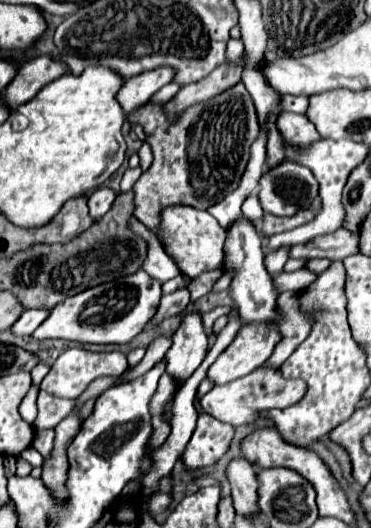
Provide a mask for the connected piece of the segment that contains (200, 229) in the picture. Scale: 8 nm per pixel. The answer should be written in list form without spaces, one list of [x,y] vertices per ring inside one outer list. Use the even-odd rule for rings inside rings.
[[[166,207],[166,211],[162,211],[160,233],[164,237],[166,253],[174,259],[178,269],[186,273],[190,279],[194,279],[202,271],[216,269],[222,261],[226,231],[208,211],[198,211],[194,207]]]

